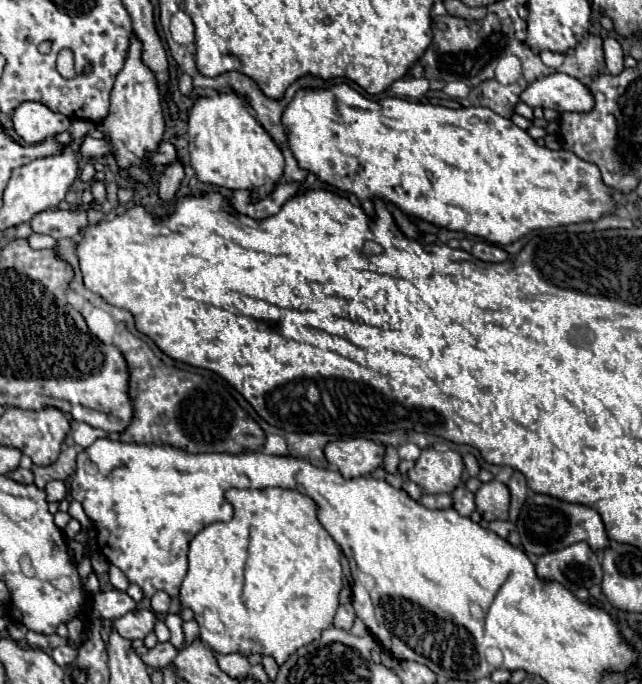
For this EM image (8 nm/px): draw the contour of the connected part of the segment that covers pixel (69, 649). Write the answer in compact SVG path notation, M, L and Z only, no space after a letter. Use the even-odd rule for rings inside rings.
M58 646L56 650L52 650L52 658L56 660L58 666L68 666L76 660L76 648L74 646ZM56 656L56 658L54 658Z

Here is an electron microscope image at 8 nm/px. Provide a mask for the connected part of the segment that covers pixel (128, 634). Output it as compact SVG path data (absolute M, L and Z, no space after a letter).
M132 610L112 622L112 630L116 630L122 638L134 640L134 638L144 638L148 632L154 628L154 614L150 610Z

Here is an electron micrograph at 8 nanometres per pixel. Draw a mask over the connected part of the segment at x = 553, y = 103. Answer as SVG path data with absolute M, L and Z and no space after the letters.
M556 72L532 82L522 92L522 102L536 108L554 108L558 112L588 112L592 110L592 92L580 80Z

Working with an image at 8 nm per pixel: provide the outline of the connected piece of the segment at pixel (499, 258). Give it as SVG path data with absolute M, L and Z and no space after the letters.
M476 242L472 246L472 254L476 258L480 258L482 262L504 262L504 260L508 260L508 254L500 246L490 244L490 242Z

